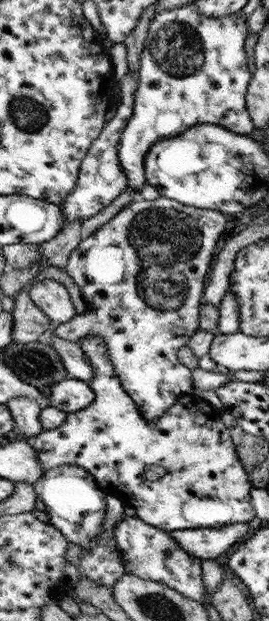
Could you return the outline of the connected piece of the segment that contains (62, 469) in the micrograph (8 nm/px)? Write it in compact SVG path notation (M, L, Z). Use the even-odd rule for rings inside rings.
M60 465L48 469L32 483L36 497L44 505L44 513L52 525L69 543L81 549L92 547L94 537L102 531L105 520L106 495L99 489L90 473L76 465Z

